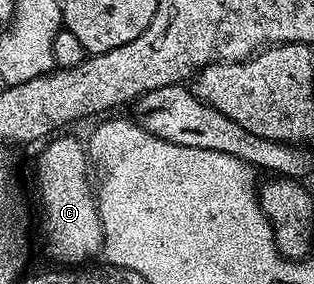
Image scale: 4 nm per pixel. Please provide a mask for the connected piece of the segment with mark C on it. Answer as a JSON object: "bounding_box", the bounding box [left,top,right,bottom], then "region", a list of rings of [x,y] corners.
{"bounding_box":[39,135,103,267],"region":[[[67,135],[48,140],[42,146],[43,154],[39,157],[39,193],[43,196],[43,241],[47,244],[47,253],[53,260],[63,261],[59,263],[67,267],[83,267],[100,256],[103,248],[103,224],[99,218],[92,178],[91,181],[87,178],[88,150],[84,142],[82,145],[77,138],[63,136]]]}

